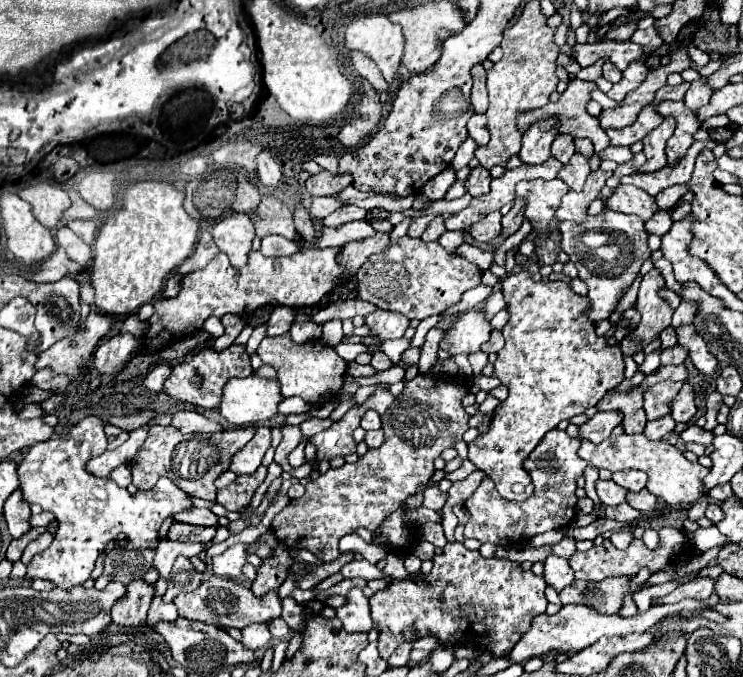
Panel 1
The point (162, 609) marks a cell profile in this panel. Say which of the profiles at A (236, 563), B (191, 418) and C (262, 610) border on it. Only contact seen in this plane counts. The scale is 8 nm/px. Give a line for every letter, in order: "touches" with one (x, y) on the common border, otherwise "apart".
A: apart
B: apart
C: touches (176, 608)

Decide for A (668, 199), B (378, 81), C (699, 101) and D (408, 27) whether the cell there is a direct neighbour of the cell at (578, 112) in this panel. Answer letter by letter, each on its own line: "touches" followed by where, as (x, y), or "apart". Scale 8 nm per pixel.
A: apart
B: apart
C: apart
D: apart

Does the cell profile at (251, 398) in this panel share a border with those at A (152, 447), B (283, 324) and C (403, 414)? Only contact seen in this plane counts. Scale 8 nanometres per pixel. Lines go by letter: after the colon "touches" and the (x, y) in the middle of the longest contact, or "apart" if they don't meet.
A: touches (246, 426)
B: apart
C: apart

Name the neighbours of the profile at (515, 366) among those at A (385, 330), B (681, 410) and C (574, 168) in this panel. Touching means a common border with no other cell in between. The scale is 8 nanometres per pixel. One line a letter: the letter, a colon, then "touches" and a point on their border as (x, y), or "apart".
A: apart
B: apart
C: apart

